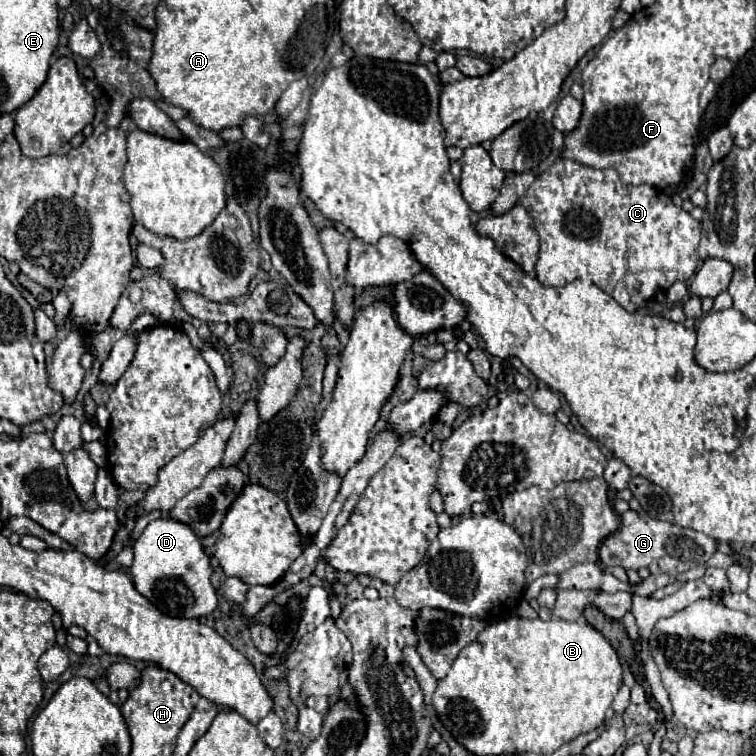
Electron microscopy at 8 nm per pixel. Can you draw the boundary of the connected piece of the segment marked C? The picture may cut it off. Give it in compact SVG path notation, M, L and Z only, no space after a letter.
M558 159L548 171L536 177L520 199L532 215L540 235L536 277L546 287L564 287L576 279L592 279L606 295L612 295L628 313L634 313L658 291L670 289L676 281L688 281L698 268L700 221L676 207L666 193L650 185L624 185L616 171L594 169L572 159Z

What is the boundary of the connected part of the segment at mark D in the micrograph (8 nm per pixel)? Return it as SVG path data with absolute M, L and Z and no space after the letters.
M170 517L152 521L134 541L134 563L130 567L134 587L162 613L170 617L204 617L218 605L216 589L210 577L212 567L198 535L186 523Z

